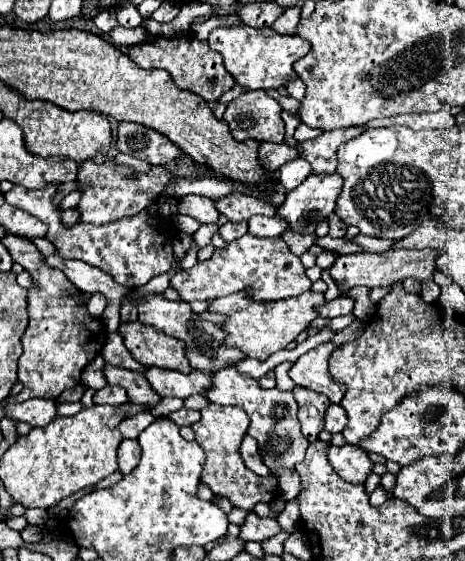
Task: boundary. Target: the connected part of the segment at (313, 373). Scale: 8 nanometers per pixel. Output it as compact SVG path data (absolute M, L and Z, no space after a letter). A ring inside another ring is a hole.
M323 343L323 345L317 345L315 349L311 349L309 353L301 355L295 361L293 369L289 371L289 377L297 385L303 385L311 391L327 395L331 403L339 403L345 393L345 387L337 385L333 379L329 379L329 373L327 373L327 359L333 349L335 349L335 345Z

